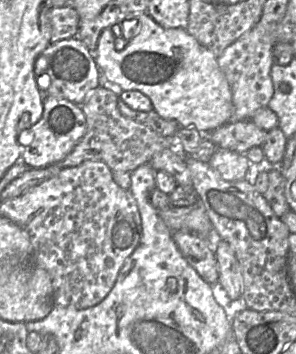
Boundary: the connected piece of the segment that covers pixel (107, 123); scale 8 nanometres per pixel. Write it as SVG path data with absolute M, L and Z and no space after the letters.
M102 86L95 88L86 96L80 105L86 117L86 133L74 149L63 160L54 165L62 168L70 168L77 167L85 161L101 161L111 171L132 172L137 167L148 164L156 153L175 145L174 139L163 137L153 131L149 126L124 117L119 111L117 101L118 96Z

